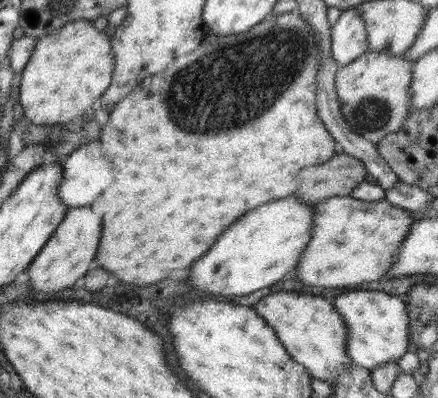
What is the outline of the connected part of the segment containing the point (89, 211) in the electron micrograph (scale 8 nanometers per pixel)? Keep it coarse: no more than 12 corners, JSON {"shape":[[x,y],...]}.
{"shape":[[100,209],[67,210],[28,267],[34,291],[81,283],[100,243]]}

